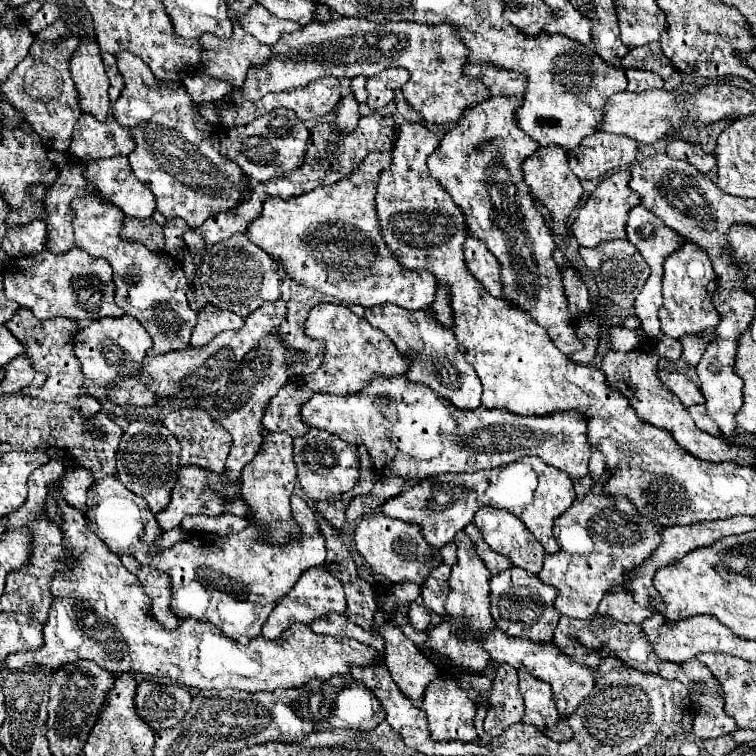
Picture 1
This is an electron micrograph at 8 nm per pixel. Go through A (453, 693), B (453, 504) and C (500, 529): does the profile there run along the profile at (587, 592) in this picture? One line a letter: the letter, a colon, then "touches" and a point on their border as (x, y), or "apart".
A: apart
B: touches (552, 529)
C: touches (542, 564)

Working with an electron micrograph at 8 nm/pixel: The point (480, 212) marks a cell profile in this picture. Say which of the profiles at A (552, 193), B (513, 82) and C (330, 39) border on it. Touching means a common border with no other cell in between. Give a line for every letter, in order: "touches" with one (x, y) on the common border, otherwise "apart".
A: touches (525, 182)
B: touches (506, 95)
C: touches (470, 107)

